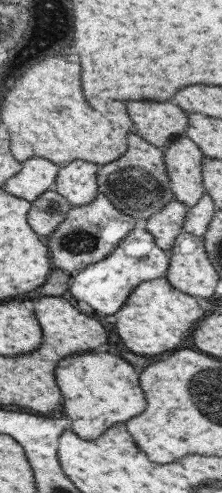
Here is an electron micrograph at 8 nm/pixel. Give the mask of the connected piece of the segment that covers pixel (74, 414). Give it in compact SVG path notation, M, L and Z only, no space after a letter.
M106 349L79 352L59 360L55 381L63 398L64 416L70 422L70 428L80 438L92 440L113 424L125 423L138 416L146 406L138 378L130 363Z

